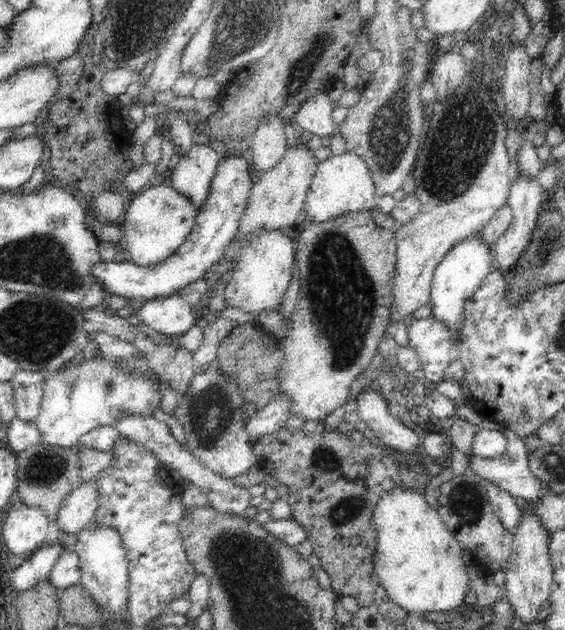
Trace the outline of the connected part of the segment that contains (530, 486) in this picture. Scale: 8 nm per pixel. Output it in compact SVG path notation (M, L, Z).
M503 427L501 430L507 439L505 453L495 459L483 459L472 456L469 460L468 470L471 470L475 476L483 478L483 480L495 484L499 489L508 492L513 498L523 497L527 501L539 501L543 497L545 485L531 474L527 465L526 449L530 445L530 441L519 438L517 433L507 427Z

